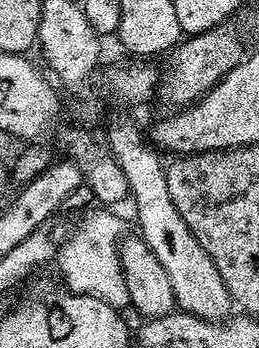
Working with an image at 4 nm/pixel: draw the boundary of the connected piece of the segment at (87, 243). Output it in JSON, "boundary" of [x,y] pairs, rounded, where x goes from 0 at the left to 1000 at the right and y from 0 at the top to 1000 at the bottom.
{"boundary":[[[386,598],[386,606],[347,618],[324,638],[297,652],[282,690],[251,710],[236,739],[243,782],[255,787],[259,830],[301,853],[336,862],[405,865],[432,885],[452,891],[498,888],[510,876],[510,856],[494,813],[483,805],[479,767],[467,764],[463,704],[506,667],[514,664],[514,641],[506,644],[463,618],[440,612],[452,606]]]}

